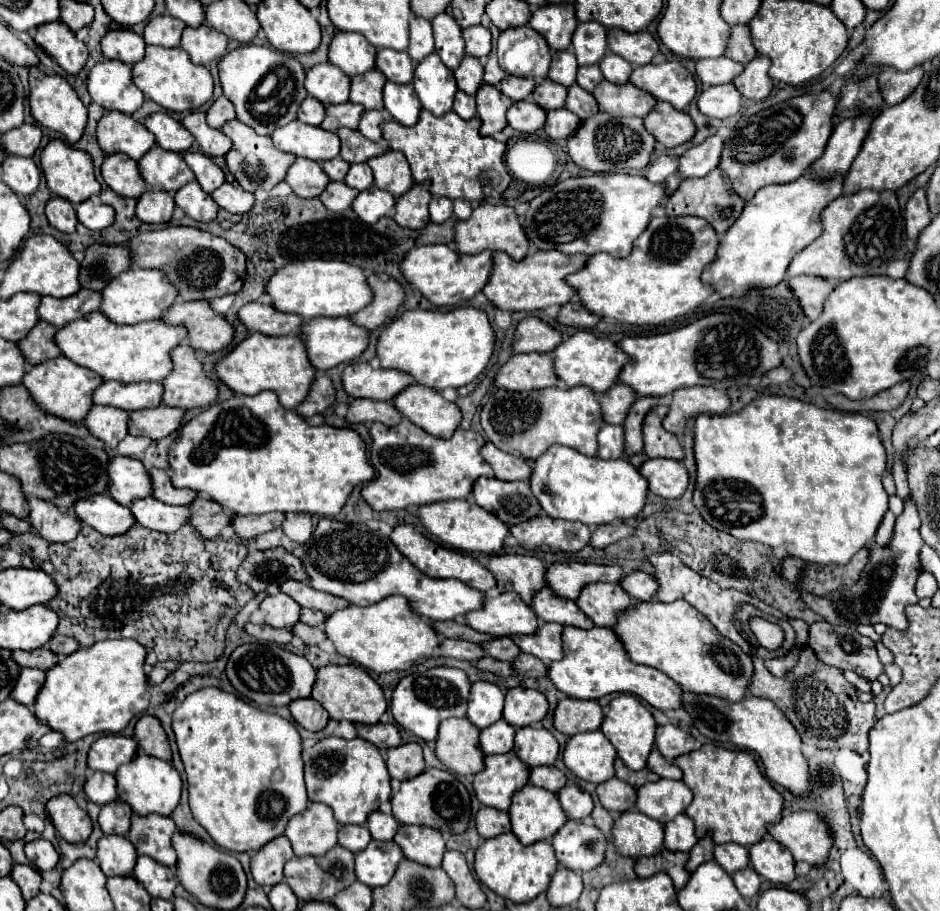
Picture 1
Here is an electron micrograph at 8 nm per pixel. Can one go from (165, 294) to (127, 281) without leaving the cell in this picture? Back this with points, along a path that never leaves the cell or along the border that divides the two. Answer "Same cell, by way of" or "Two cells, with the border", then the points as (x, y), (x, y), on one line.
Same cell, by way of (146, 286)

